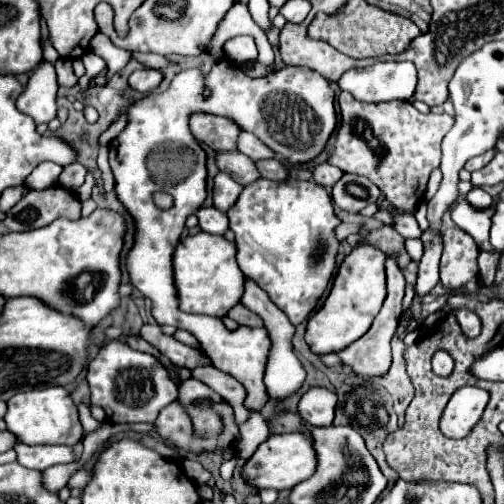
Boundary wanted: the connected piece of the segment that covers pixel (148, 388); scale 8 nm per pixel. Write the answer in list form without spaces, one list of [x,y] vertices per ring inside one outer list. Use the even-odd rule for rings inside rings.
[[[111,340],[89,362],[87,382],[91,388],[91,404],[101,406],[113,424],[155,422],[161,408],[177,400],[177,386],[161,362],[147,352],[129,348],[123,340]]]

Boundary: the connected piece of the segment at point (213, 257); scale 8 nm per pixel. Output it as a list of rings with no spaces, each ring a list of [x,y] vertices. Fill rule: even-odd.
[[[205,232],[187,236],[177,244],[173,252],[173,278],[179,308],[183,312],[223,318],[233,306],[239,304],[245,276],[235,262],[235,254],[235,246],[227,242],[223,236],[213,236]]]

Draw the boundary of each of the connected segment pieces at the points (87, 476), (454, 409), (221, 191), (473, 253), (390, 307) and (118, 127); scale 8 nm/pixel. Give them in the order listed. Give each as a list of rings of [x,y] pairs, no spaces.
[[[79,470],[75,476],[71,476],[71,482],[67,482],[67,488],[83,488],[87,482],[91,480],[91,472],[89,470]]]
[[[463,386],[455,390],[441,416],[441,432],[447,438],[465,438],[471,432],[471,426],[475,426],[475,422],[481,418],[487,402],[487,390],[477,386]]]
[[[219,172],[213,180],[213,204],[215,204],[215,208],[227,212],[235,204],[241,190],[243,190],[243,186],[239,182],[235,182],[229,174]]]
[[[449,228],[443,232],[443,256],[439,264],[441,284],[447,288],[461,288],[469,280],[477,278],[477,254],[479,246],[471,234],[461,228]]]
[[[397,254],[387,256],[385,270],[387,270],[387,298],[383,302],[381,312],[375,316],[375,320],[373,320],[371,328],[365,332],[365,336],[361,336],[353,344],[349,344],[341,352],[337,352],[341,362],[351,366],[361,376],[379,376],[379,374],[385,374],[389,370],[389,366],[391,366],[391,346],[389,346],[389,342],[391,342],[391,338],[395,334],[399,316],[403,312],[403,296],[405,296],[405,278],[403,278],[401,268],[397,266]]]
[[[119,116],[119,118],[115,118],[111,124],[109,124],[109,128],[99,136],[99,146],[107,146],[115,136],[119,136],[119,132],[123,132],[123,128],[127,126],[127,116]]]

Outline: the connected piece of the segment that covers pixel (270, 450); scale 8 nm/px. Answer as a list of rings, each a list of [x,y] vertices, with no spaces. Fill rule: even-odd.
[[[279,434],[279,436],[269,436],[257,452],[241,466],[241,476],[243,480],[257,488],[273,488],[273,490],[291,490],[305,478],[309,478],[315,472],[315,452],[311,446],[311,436],[305,434]]]

